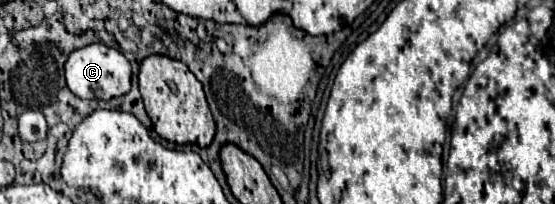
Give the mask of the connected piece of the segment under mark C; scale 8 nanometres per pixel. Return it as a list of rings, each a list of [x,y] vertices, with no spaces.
[[[100,42],[84,46],[80,50],[74,50],[66,60],[66,84],[68,88],[78,96],[86,100],[108,101],[110,98],[122,96],[130,90],[132,84],[132,70],[126,56],[114,48],[108,48]]]

